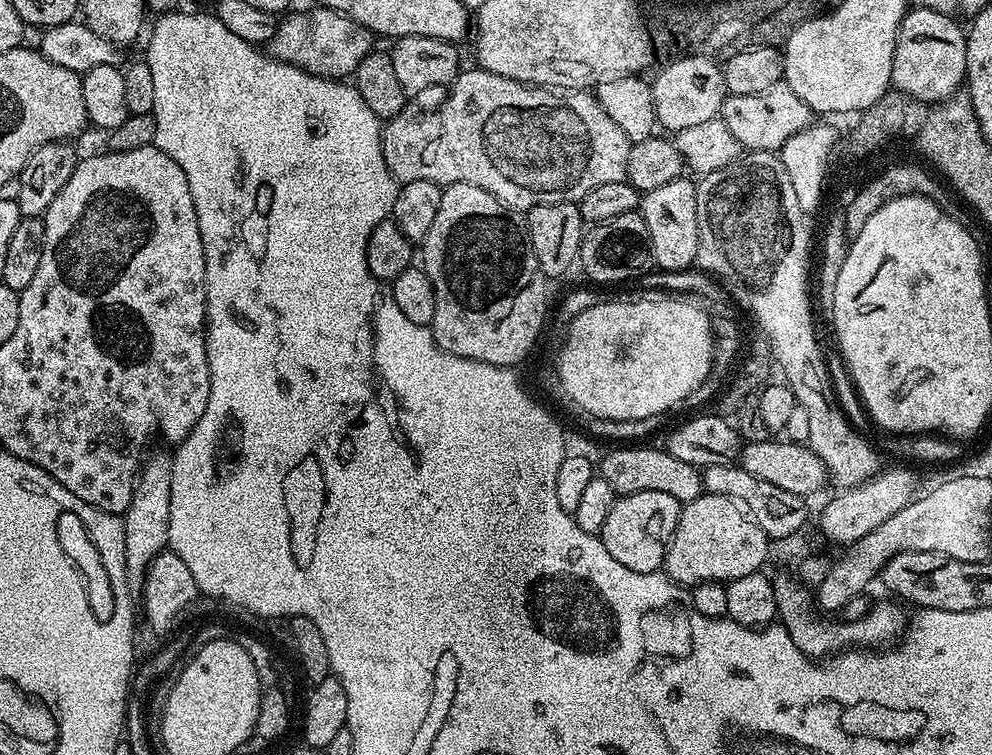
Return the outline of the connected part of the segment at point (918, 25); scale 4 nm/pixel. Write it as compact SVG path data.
M909 7L900 24L900 33L894 46L894 62L892 63L891 87L920 100L927 106L935 106L941 100L949 100L961 91L966 80L966 46L968 37L965 29L955 24L955 19L946 14L938 14L938 10Z

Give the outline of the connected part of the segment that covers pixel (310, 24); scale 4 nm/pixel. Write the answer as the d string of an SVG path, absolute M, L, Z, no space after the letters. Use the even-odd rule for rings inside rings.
M317 6L313 12L296 12L293 16L287 16L277 23L274 38L266 45L267 51L272 59L280 60L283 64L293 64L312 76L351 77L358 62L362 62L362 58L366 58L366 54L373 51L373 33L332 8Z

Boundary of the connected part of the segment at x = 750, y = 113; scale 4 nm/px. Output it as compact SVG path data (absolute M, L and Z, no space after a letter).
M781 82L758 94L729 95L724 101L722 119L730 126L730 134L734 134L741 149L776 154L783 144L794 138L794 134L798 134L798 130L806 130L814 123L814 113L788 84Z

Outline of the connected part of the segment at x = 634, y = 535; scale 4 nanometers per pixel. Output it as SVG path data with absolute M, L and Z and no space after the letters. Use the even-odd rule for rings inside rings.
M646 490L617 498L610 515L599 532L600 541L610 550L610 558L618 558L622 566L639 572L660 572L670 538L676 529L682 505L658 490Z

